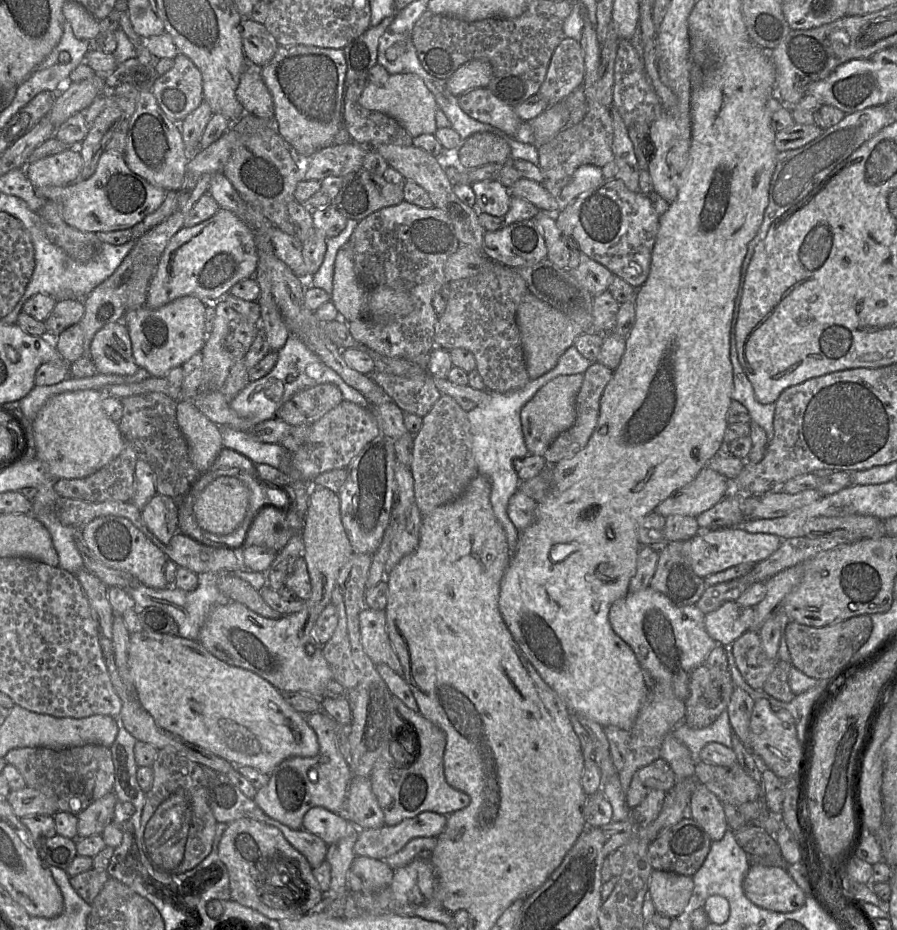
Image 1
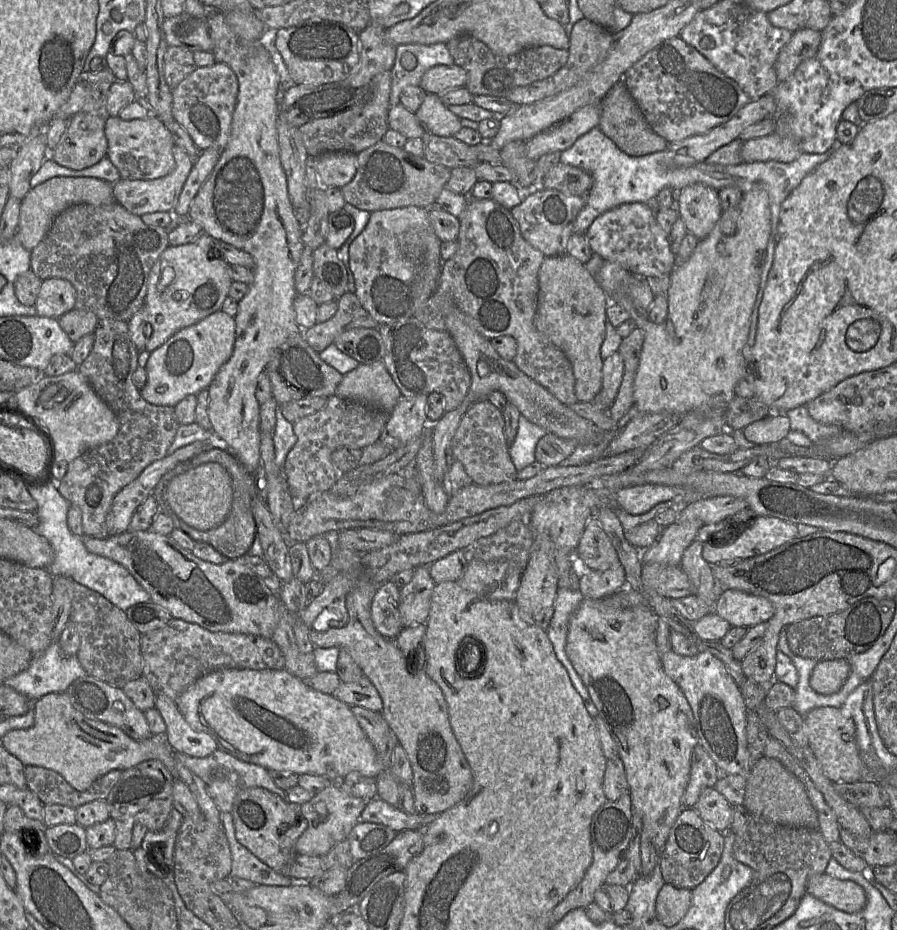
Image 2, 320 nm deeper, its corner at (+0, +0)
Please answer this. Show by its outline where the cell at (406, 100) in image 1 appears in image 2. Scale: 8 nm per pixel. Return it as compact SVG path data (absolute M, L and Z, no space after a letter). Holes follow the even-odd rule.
M427 93L415 116L425 131L436 136L454 136L462 128L460 118L436 94Z

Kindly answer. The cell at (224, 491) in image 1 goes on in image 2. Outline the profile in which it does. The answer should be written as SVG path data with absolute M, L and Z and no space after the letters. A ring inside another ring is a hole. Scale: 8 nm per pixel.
M205 463L172 478L160 492L159 508L175 514L184 523L200 531L221 525L230 513L233 501L232 479L218 463Z

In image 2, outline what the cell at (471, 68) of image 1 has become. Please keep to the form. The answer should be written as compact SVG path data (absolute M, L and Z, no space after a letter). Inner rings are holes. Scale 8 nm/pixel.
M456 64L437 65L424 73L420 87L427 93L441 95L447 90L465 87L466 80L465 70Z

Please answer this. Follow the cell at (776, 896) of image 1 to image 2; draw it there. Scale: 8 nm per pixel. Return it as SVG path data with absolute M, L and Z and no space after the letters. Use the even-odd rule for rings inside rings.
M825 873L809 878L806 893L845 913L858 912L866 904L866 894L862 886Z

